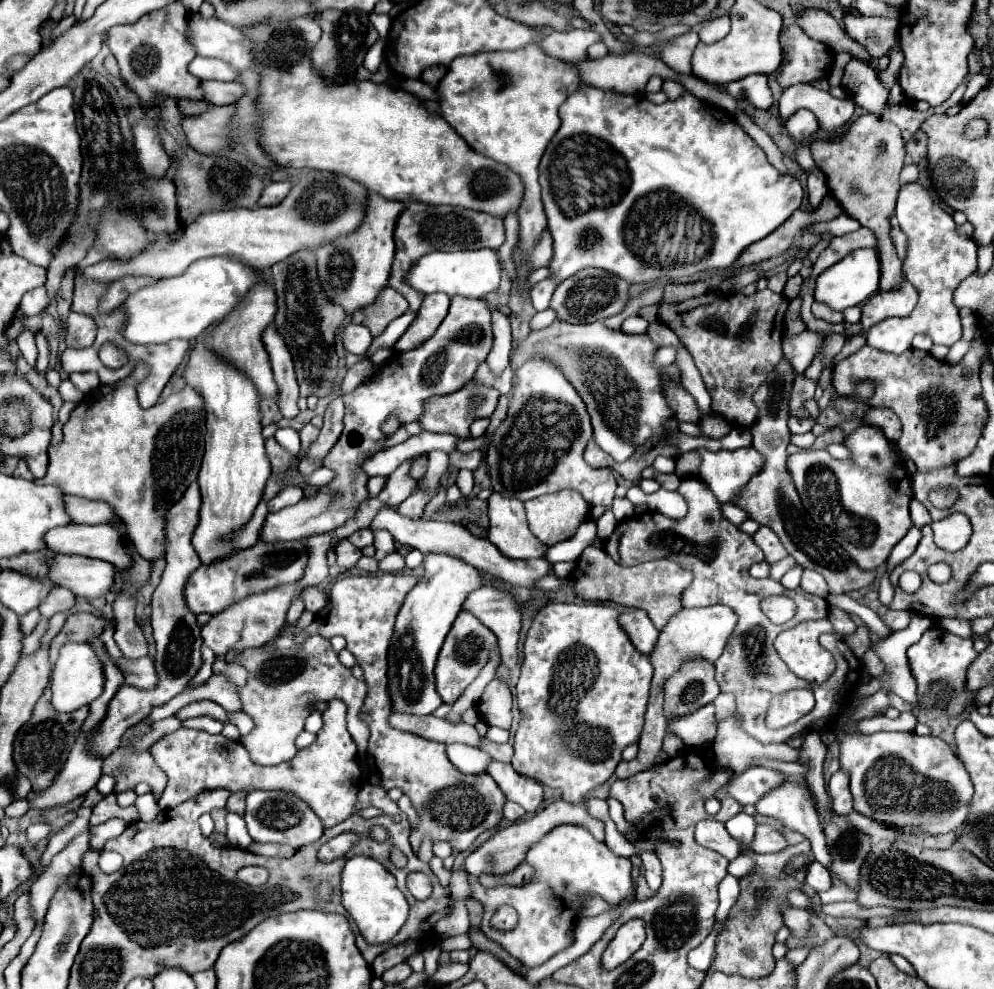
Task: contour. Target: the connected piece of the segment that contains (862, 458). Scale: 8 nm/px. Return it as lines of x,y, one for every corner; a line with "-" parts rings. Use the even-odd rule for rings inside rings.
862,425
860,429
856,429
850,437
846,437
844,445
852,451
852,459
848,461
838,461
832,455
828,455
828,451
804,449
788,457
788,469
794,477
802,505
816,521
816,525
820,525
824,533
828,533
838,545
842,545
844,551
852,557
852,561
856,561
860,569
872,571
878,565
886,563
892,547
912,527
908,511
908,503
912,499
912,487
910,487
912,475
902,467
900,457
894,451
894,445
872,425

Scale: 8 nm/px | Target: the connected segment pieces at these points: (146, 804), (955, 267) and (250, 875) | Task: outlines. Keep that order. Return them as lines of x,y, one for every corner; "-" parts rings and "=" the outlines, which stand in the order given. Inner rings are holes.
152,793
140,795
136,799
136,807
138,807
138,813
140,813
142,821
154,821
158,817
158,813
160,813
160,807
158,807
156,799
152,797
=
908,183
900,189
896,217
898,217
900,229
908,237
908,249
906,249
902,273
916,287
916,291
920,293
920,299
910,317
891,317
874,325
868,331
866,343
874,349
900,355
910,347
914,335
924,333
924,335
930,335
930,339
936,345
952,347
952,343
962,337
960,315
958,315
958,307
952,301
952,295
954,295
954,289
968,275
972,275
972,271
976,271
978,245
968,237
956,233
956,223
952,215
946,213
940,207
940,203
932,199
928,189
924,189
918,183
=
242,867
238,879
248,885
264,885
268,881
268,871
264,867

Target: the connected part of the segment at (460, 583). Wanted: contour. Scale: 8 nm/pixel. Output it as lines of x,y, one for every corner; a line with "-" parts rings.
426,553
422,567
424,575
416,583
416,587
408,593
404,605
400,607
394,637
388,649
388,679
392,709
414,715
430,715
442,705
434,685
434,665
438,651
454,619
462,611
462,603
466,601
468,593
484,585
484,579
476,567
466,565
466,561
460,561
458,557
446,553

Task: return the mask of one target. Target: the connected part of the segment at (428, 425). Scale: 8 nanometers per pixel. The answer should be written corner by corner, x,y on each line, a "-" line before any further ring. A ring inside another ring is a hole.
468,383
464,389
448,395
448,397
438,397
436,401
430,401
424,415
420,417
420,423
426,431
432,431
432,433
449,433
462,439
470,439
472,421
476,417
490,417
498,405
498,397
500,397
498,391
494,391
490,387
474,387
472,383
-
474,399
482,399
482,403
476,409
472,409

